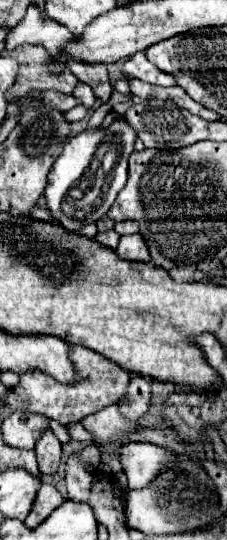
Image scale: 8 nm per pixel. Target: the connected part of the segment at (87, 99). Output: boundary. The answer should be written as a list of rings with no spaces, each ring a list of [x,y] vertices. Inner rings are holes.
[[[79,82],[77,86],[75,86],[75,92],[73,92],[73,96],[81,102],[81,104],[85,104],[87,108],[91,108],[93,104],[95,104],[95,96],[93,96],[93,92],[91,92],[91,88],[87,86],[87,84],[83,84],[83,82]]]

